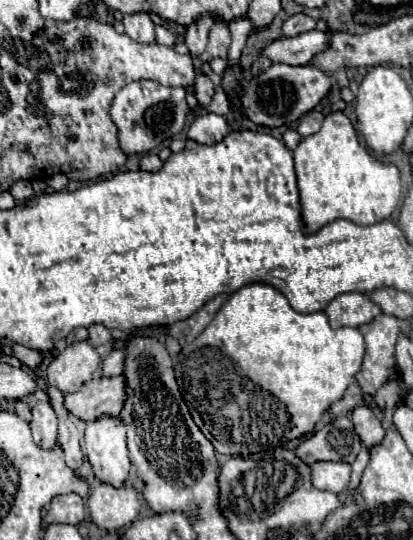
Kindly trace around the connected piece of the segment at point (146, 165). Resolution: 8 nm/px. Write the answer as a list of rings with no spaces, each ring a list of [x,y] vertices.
[[[156,153],[142,155],[142,159],[140,159],[140,169],[142,171],[158,171],[160,167],[162,167],[162,161],[160,161],[160,157]]]

